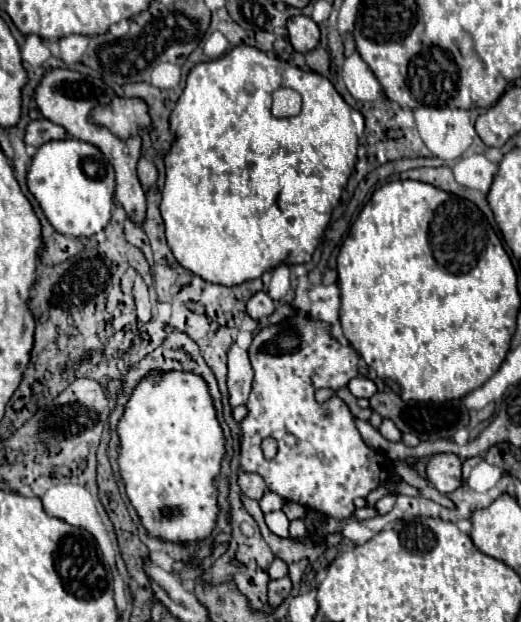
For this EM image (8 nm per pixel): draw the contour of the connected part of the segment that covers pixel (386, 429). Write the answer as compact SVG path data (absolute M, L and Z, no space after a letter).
M385 418L385 420L381 422L381 426L379 426L379 434L381 434L383 438L391 440L391 442L399 442L399 440L401 440L401 432L397 430L397 426L395 426L389 418Z

